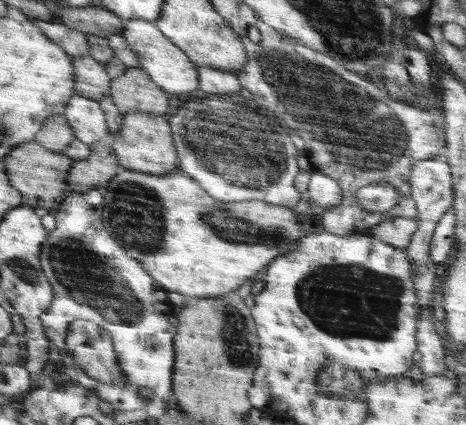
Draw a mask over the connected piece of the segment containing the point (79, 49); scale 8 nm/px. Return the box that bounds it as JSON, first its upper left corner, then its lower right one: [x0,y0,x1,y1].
[29,19,90,56]

